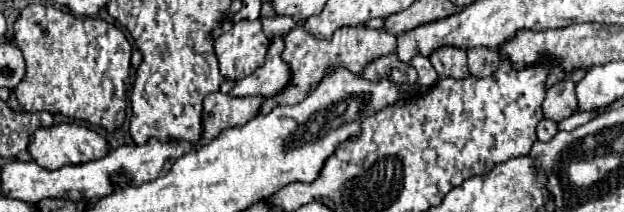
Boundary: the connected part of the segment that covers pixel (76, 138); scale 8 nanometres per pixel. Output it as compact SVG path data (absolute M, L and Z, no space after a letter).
M58 124L50 128L38 128L28 144L28 154L44 170L60 170L62 166L86 164L102 158L106 152L108 152L106 140L98 132L78 124Z

